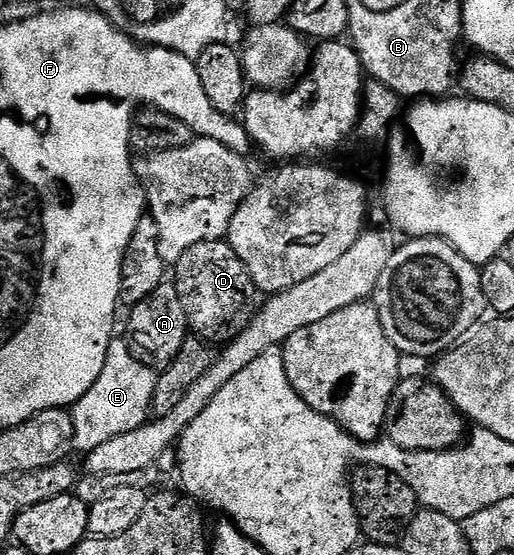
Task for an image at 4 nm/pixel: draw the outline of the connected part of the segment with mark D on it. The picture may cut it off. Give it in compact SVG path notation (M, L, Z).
M228 241L195 244L176 263L175 270L175 285L186 301L192 331L208 341L230 342L247 329L259 309L259 291Z

